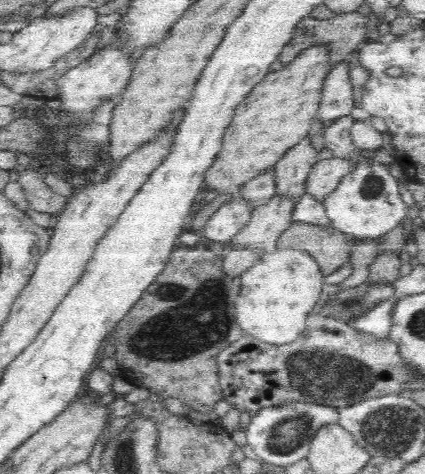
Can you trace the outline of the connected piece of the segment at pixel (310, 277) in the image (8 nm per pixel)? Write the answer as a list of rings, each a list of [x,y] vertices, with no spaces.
[[[301,249],[265,252],[240,276],[241,292],[235,302],[235,321],[246,335],[268,344],[293,342],[305,330],[305,322],[321,296],[324,278],[317,261]]]

